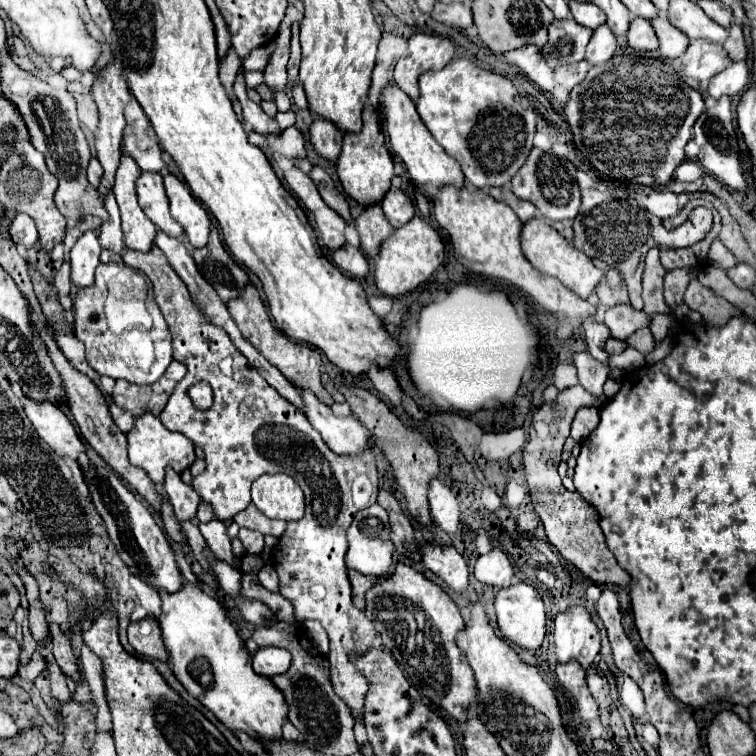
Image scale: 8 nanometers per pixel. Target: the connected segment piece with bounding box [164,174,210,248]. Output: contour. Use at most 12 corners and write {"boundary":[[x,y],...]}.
{"boundary":[[164,176],[172,218],[192,248],[204,248],[210,218],[190,188]]}

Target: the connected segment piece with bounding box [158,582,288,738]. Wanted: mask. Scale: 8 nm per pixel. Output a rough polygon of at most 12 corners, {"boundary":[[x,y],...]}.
{"boundary":[[160,590],[174,676],[226,728],[282,738],[286,700],[220,602]]}

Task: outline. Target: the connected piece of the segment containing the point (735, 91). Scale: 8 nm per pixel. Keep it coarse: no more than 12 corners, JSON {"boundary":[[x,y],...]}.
{"boundary":[[734,62],[708,84],[712,98],[738,96],[748,84],[746,62]]}

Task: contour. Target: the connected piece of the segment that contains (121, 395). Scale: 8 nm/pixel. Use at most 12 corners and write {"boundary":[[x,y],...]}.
{"boundary":[[174,360],[156,384],[116,380],[112,398],[140,416],[158,416],[186,366]]}

